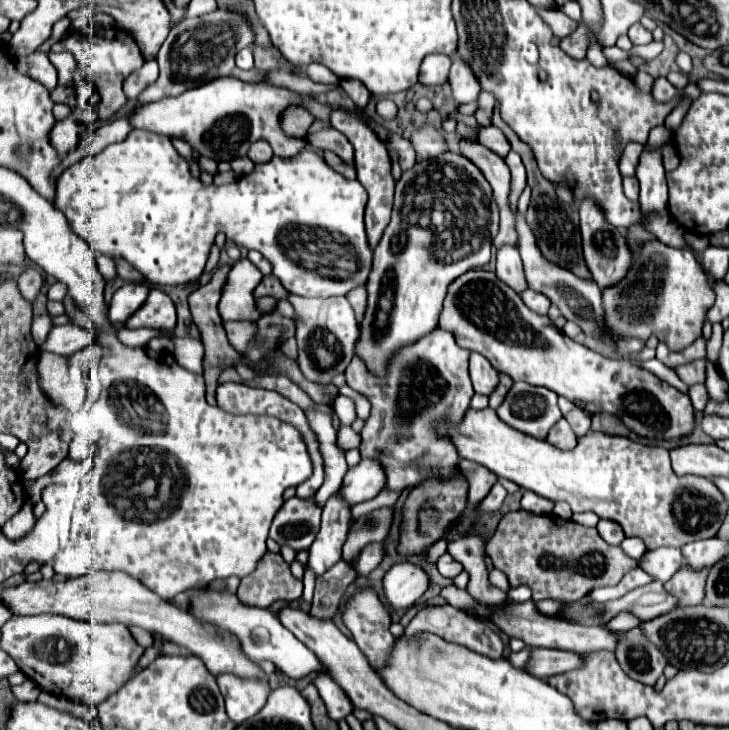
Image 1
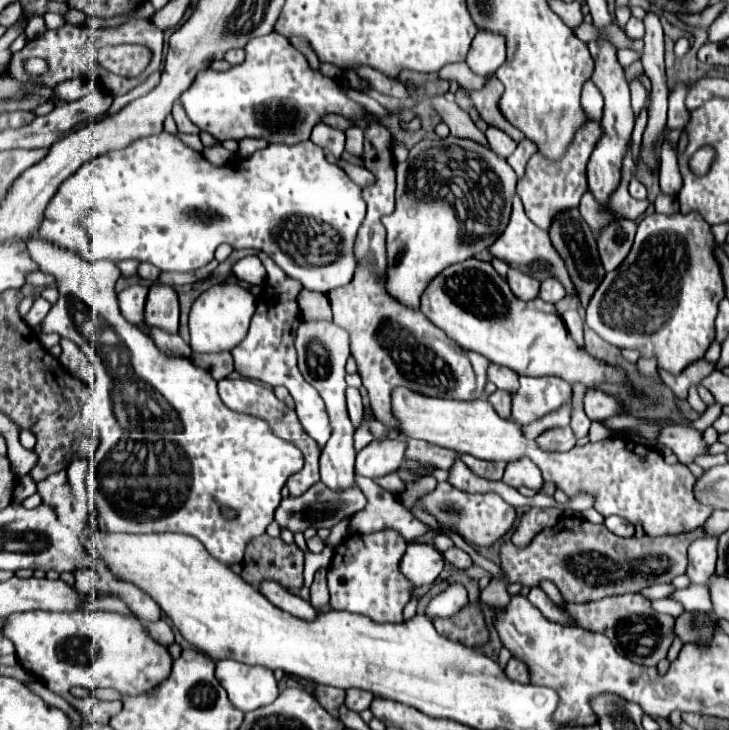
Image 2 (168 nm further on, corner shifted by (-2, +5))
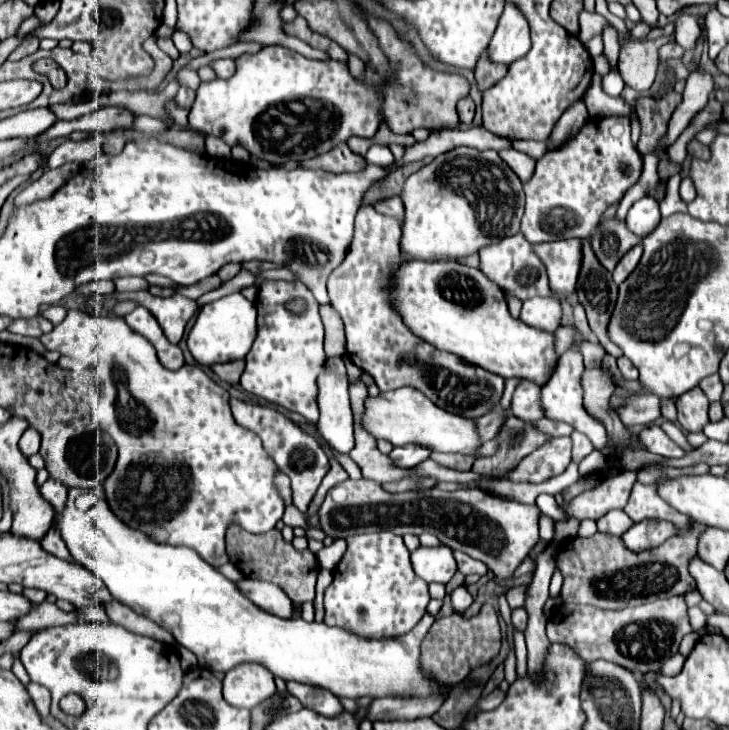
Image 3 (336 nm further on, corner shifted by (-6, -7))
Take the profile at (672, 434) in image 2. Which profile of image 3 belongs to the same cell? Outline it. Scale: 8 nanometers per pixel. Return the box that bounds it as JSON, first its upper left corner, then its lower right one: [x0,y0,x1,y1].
[640,426,686,458]

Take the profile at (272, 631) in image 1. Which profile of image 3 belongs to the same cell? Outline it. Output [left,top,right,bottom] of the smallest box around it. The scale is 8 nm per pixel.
[60,488,452,698]

